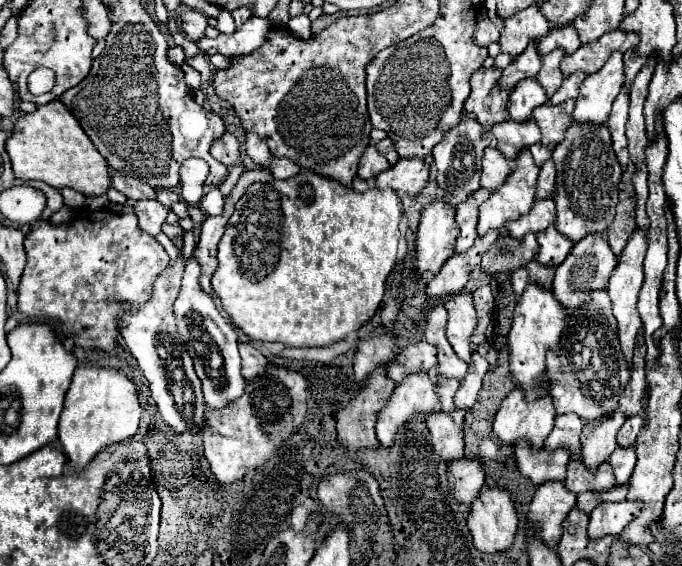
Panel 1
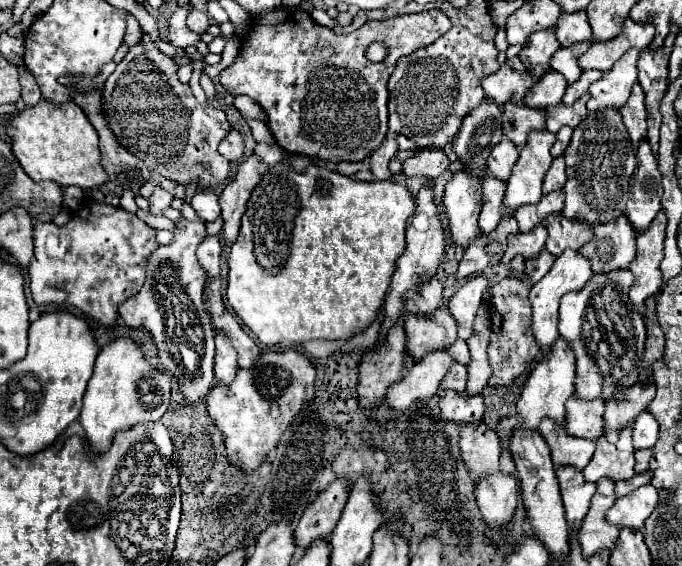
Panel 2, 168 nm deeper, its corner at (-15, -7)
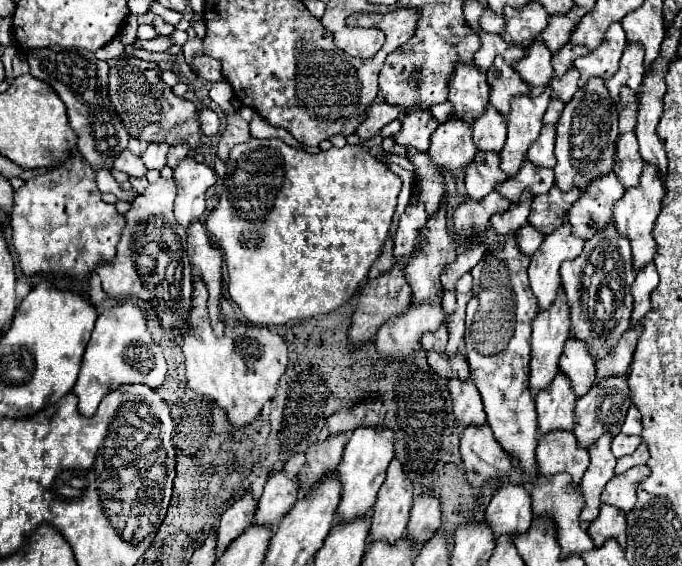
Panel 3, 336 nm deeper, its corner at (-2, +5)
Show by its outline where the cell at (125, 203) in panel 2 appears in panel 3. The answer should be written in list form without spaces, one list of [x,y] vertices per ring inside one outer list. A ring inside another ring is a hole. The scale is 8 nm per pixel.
[[[130,149],[122,151],[122,155],[118,155],[118,159],[114,159],[114,167],[128,175],[134,175],[134,177],[144,177],[144,173],[146,173],[146,165]]]

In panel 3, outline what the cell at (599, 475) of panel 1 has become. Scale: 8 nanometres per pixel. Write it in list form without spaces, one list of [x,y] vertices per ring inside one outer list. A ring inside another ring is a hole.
[[[610,377],[602,379],[602,383],[594,381],[594,387],[590,387],[588,395],[582,395],[574,403],[574,435],[578,437],[578,443],[582,447],[590,447],[600,435],[610,433],[616,437],[620,433],[620,427],[624,423],[626,411],[632,405],[630,399],[630,387],[628,387],[628,377]]]

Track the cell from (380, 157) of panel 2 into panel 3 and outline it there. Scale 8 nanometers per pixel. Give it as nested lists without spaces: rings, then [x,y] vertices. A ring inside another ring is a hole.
[[[378,97],[376,103],[370,105],[370,111],[366,111],[366,119],[358,125],[358,131],[356,131],[356,133],[358,133],[362,139],[370,139],[372,135],[380,133],[380,129],[382,129],[386,123],[394,121],[398,115],[400,115],[400,107],[394,107],[394,105],[390,105],[390,103],[386,103],[384,99]]]

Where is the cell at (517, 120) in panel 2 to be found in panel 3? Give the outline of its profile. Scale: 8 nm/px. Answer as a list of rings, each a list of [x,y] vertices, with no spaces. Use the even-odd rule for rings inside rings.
[[[502,57],[494,59],[486,75],[488,75],[488,85],[490,85],[490,105],[494,105],[502,115],[508,115],[512,95],[530,93],[530,87]]]

